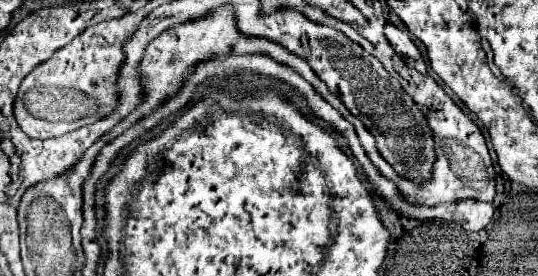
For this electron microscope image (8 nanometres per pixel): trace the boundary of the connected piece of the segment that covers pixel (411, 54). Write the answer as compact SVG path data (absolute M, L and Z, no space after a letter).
M386 24L384 34L386 34L386 38L390 40L390 44L394 46L396 54L398 54L410 68L416 68L418 72L428 74L428 72L426 72L426 62L424 62L420 50L416 48L416 44L410 40L410 36L408 36L404 30L396 28L394 24Z

